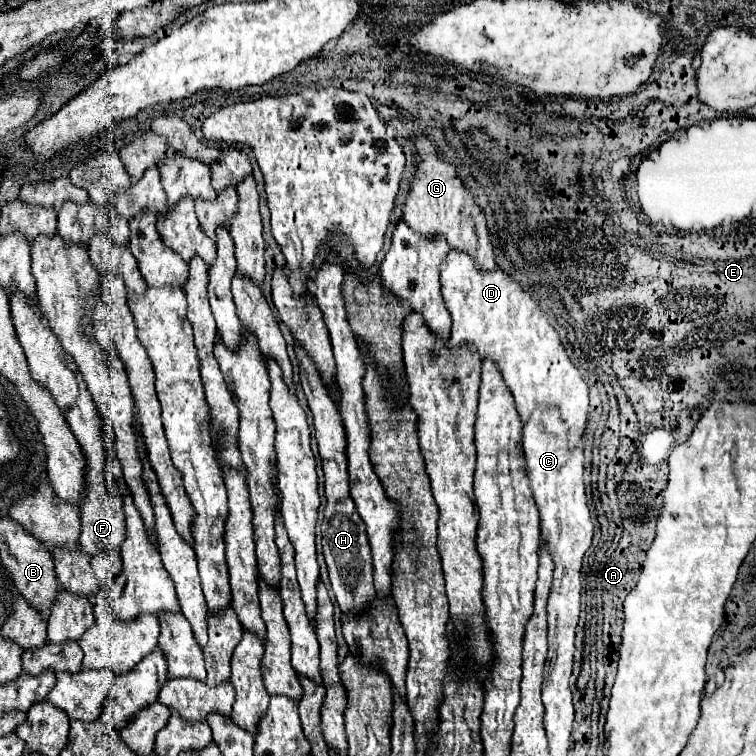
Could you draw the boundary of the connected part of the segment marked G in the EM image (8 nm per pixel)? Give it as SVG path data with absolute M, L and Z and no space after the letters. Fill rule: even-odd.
M419 136L415 140L415 146L423 160L417 168L417 176L411 180L411 192L405 202L405 212L403 212L405 224L423 238L443 236L449 248L467 252L481 270L493 272L497 264L495 264L493 248L491 248L489 234L485 228L485 218L475 198L463 188L463 182L457 180L455 168L437 154L437 148L425 136ZM473 218L477 218L477 222Z

